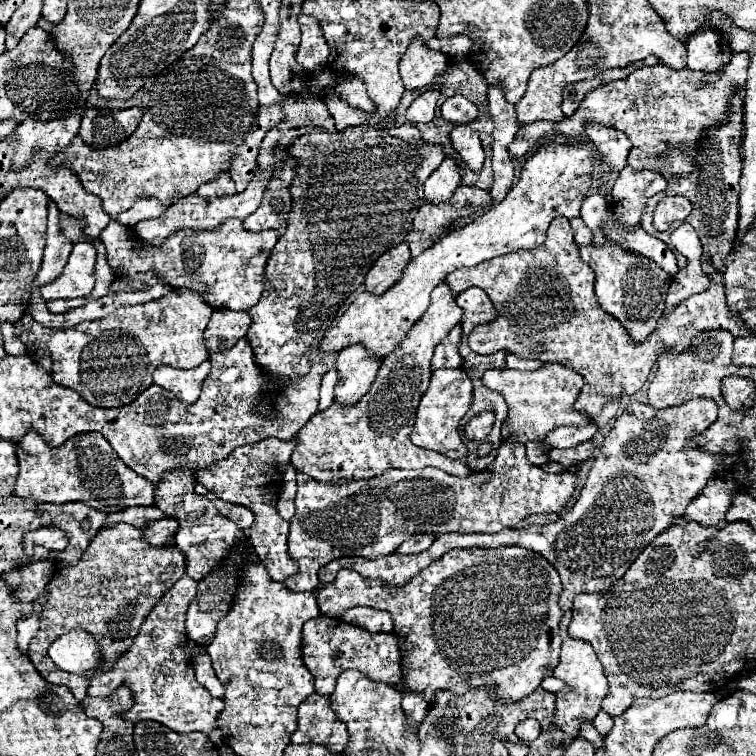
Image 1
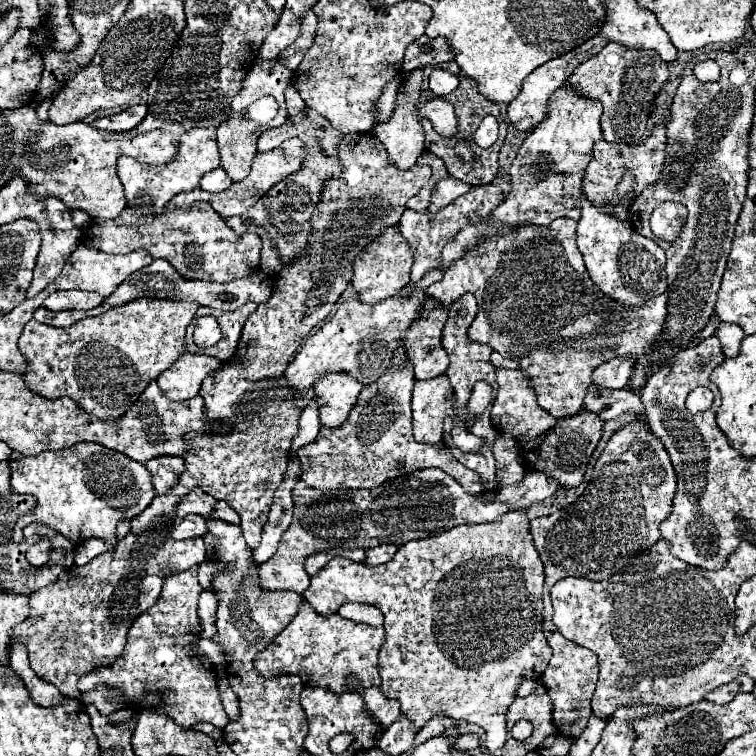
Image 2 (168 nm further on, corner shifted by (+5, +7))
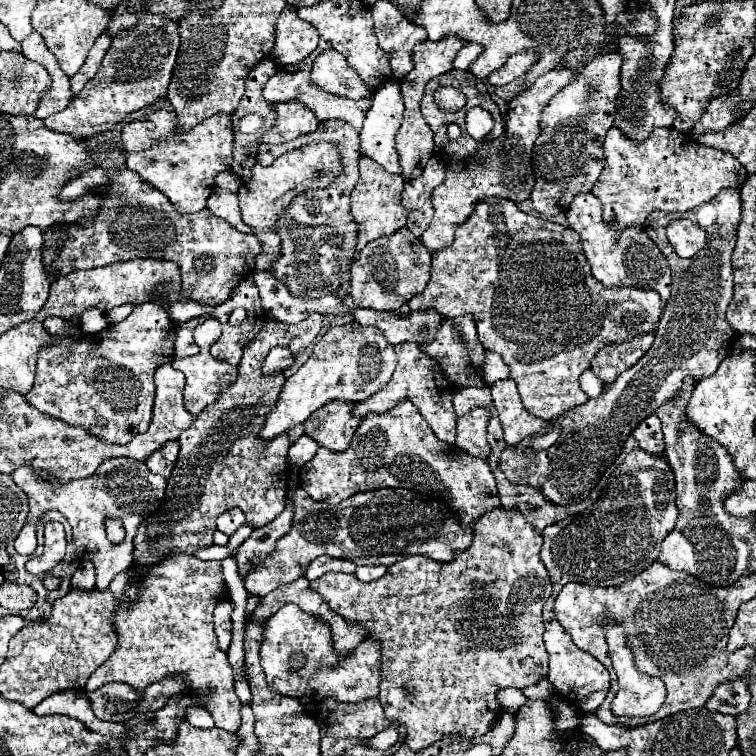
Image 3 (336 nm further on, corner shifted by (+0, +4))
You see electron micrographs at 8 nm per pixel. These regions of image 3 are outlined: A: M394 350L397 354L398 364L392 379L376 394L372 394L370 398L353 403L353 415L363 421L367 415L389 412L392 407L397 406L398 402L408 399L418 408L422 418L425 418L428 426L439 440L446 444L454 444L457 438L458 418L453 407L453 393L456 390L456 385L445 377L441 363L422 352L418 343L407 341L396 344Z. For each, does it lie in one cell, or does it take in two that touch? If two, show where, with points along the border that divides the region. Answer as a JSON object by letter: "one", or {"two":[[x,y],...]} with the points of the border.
{"A":"one"}

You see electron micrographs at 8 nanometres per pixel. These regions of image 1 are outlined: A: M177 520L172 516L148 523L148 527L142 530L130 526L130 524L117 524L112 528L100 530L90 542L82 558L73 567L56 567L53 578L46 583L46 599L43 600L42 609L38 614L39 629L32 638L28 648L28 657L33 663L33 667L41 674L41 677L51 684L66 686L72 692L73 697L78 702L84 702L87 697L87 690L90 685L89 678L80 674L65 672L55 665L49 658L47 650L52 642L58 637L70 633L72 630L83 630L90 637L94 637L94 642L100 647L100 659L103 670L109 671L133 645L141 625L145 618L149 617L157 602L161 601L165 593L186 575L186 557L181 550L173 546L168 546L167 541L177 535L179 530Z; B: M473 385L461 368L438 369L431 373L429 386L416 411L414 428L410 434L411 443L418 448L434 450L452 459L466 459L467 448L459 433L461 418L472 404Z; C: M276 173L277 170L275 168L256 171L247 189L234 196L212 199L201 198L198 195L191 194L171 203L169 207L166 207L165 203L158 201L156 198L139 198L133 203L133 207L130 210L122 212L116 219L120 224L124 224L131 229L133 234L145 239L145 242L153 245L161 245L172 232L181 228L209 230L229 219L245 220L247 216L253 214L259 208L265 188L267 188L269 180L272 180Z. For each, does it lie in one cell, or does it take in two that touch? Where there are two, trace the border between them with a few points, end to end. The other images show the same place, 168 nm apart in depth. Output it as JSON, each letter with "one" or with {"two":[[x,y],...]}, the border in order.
{"A":{"two":[[141,530],[144,537],[152,545],[165,547]]},"B":"one","C":{"two":[[167,207],[162,214],[139,221],[132,231]]}}

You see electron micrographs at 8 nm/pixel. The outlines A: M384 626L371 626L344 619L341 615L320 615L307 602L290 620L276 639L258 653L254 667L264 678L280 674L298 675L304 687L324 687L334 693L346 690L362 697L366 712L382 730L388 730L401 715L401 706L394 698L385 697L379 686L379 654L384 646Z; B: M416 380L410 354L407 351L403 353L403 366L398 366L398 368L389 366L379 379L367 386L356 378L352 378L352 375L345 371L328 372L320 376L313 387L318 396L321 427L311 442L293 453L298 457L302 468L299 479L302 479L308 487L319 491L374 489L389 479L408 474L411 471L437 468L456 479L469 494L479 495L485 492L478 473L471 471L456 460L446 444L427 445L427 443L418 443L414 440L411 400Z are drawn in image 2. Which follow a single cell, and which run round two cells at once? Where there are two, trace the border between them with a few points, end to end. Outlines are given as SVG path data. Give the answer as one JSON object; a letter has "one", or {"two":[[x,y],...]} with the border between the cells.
{"A":{"two":[[378,686],[363,686],[351,673],[344,679],[344,686],[347,689]]},"B":{"two":[[365,386],[358,393],[347,416],[338,426],[321,426]]}}

